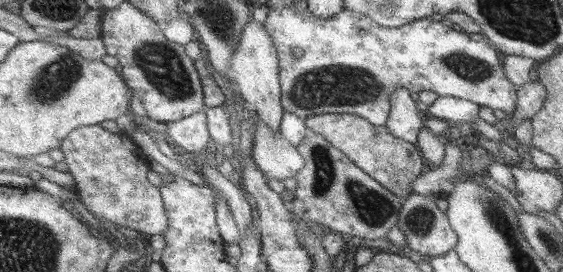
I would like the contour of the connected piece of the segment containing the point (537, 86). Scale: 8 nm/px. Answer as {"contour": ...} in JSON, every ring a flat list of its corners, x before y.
{"contour":[[537,79,518,88,517,111,512,115,512,125,516,128,533,119,545,107,547,99,545,86]]}

